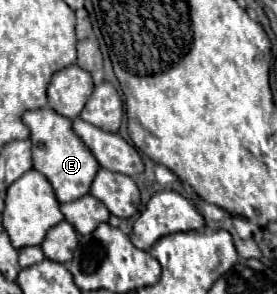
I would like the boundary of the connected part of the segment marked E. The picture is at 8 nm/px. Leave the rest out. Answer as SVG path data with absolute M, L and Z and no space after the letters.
M41 108L41 110L27 110L23 114L23 122L31 130L33 168L49 180L59 204L73 202L85 196L99 170L99 164L93 158L93 154L87 150L87 146L73 134L71 120L53 112L51 108Z

